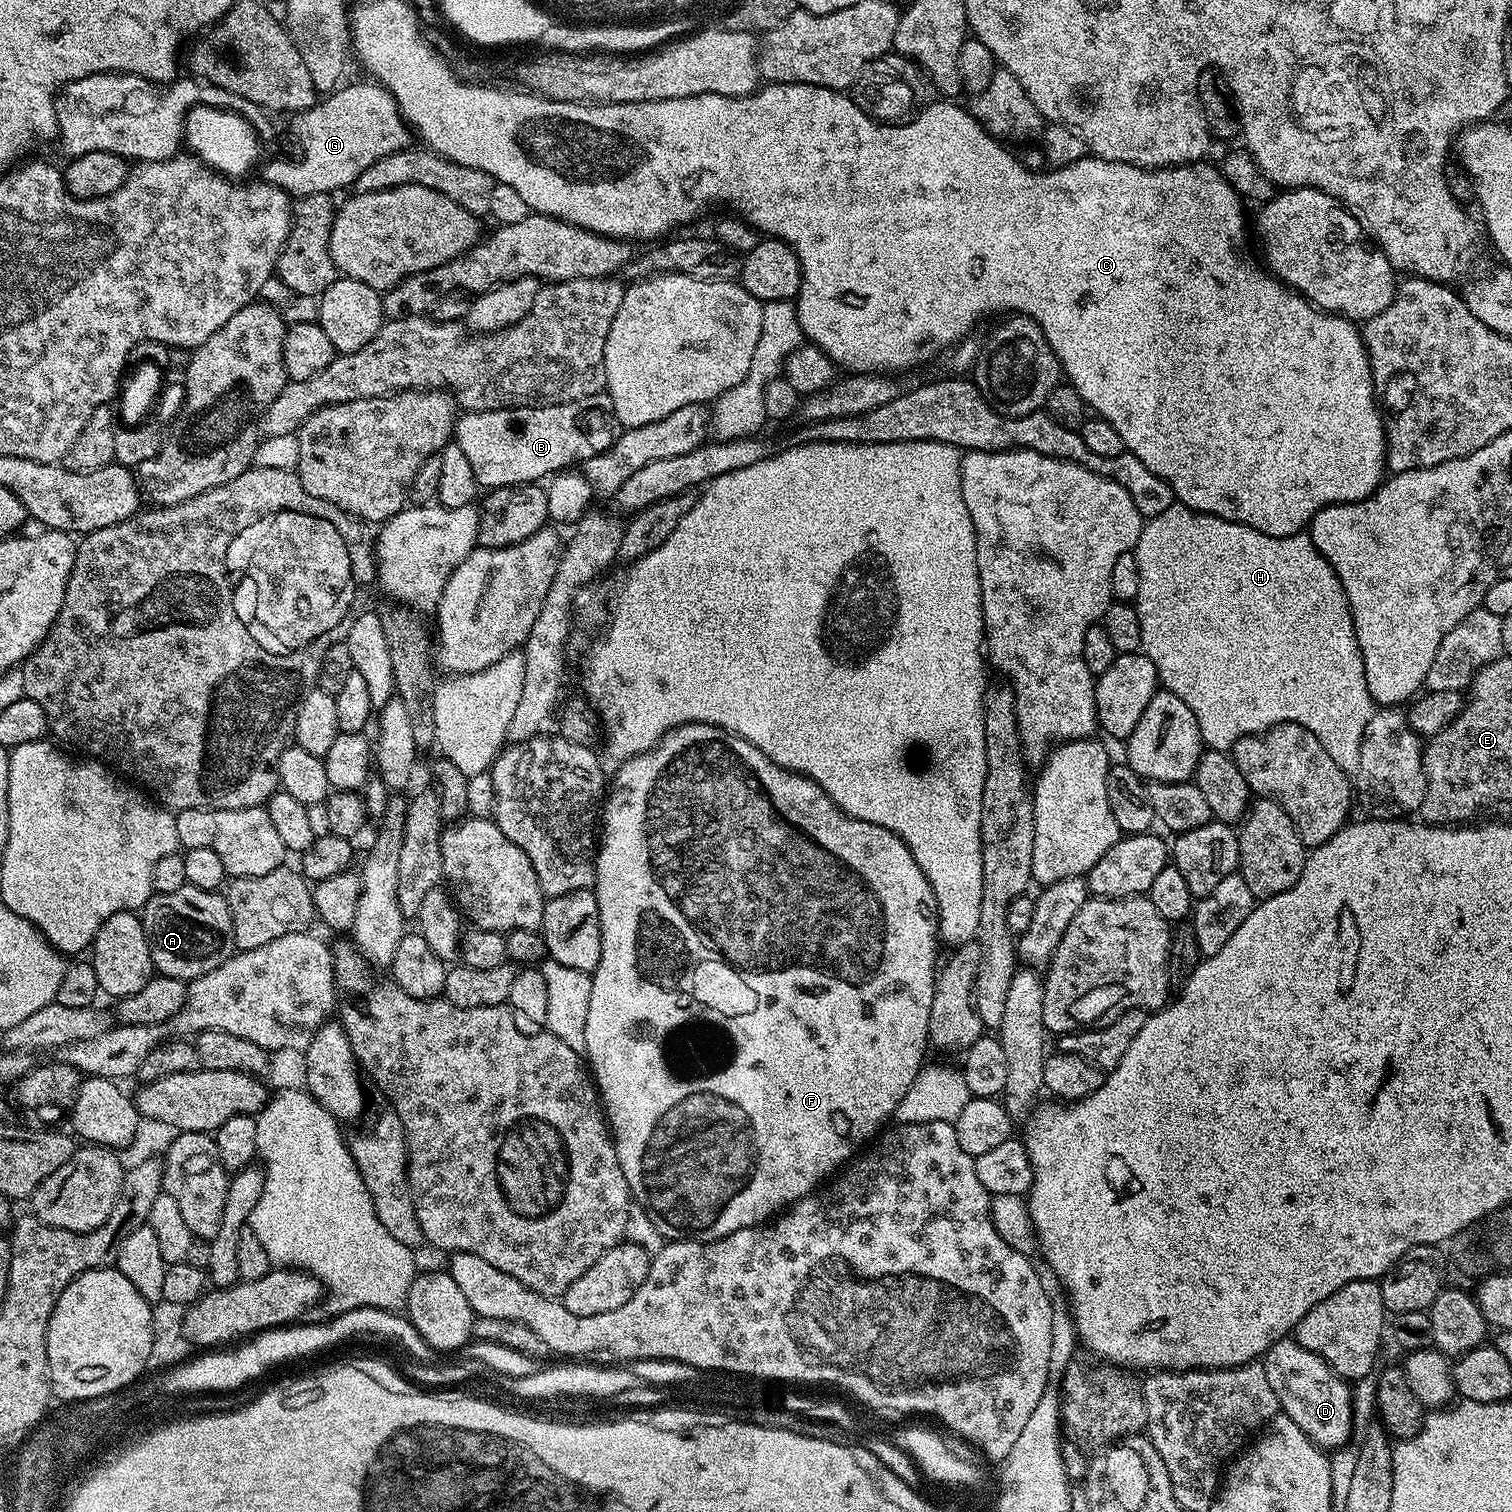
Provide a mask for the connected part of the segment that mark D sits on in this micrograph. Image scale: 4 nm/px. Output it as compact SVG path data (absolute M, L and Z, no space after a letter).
M1285 1338L1274 1342L1274 1346L1270 1346L1270 1350L1265 1352L1262 1357L1262 1363L1266 1370L1266 1379L1270 1381L1270 1390L1274 1390L1280 1403L1280 1412L1289 1416L1294 1422L1298 1422L1300 1429L1319 1448L1335 1450L1344 1447L1353 1439L1353 1389L1350 1387L1349 1381L1345 1380L1343 1376L1339 1376L1321 1356L1303 1348L1295 1338Z

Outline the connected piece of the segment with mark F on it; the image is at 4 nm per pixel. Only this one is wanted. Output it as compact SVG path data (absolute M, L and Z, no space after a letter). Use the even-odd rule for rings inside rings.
M683 724L677 728L672 728L648 752L639 752L636 756L623 761L617 768L620 769L616 772L616 781L613 784L611 781L606 792L606 799L602 804L602 831L598 836L596 850L594 891L598 902L602 952L598 966L590 974L592 977L592 993L590 994L590 1011L586 1014L583 1051L586 1053L586 1060L590 1065L590 1075L602 1101L606 1123L616 1146L618 1162L622 1166L622 1174L626 1174L631 1199L644 1207L646 1214L650 1214L650 1222L654 1222L654 1226L658 1226L658 1230L662 1230L665 1241L717 1240L734 1234L734 1230L763 1225L765 1222L771 1221L777 1214L783 1213L797 1200L812 1195L833 1173L843 1169L857 1155L856 1147L863 1140L869 1139L868 1141L871 1141L881 1131L880 1123L887 1116L891 1117L895 1113L897 1106L900 1105L906 1094L906 1090L910 1090L910 1082L914 1082L914 1078L926 1063L924 1051L929 1051L930 1048L928 1039L930 1002L934 1002L938 972L938 960L936 964L936 944L938 945L936 899L926 874L922 874L918 862L914 862L914 854L910 854L910 850L906 846L906 842L902 842L902 838L898 838L893 832L882 826L874 826L870 822L862 822L858 818L846 815L829 798L826 790L822 790L822 786L818 786L810 778L780 768L773 760L766 758L766 754L762 754L762 750L758 750L740 736L733 736L724 728L719 728L713 724Z

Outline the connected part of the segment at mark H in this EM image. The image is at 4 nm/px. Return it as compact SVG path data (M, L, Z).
M1173 502L1170 510L1162 510L1162 514L1151 517L1145 523L1136 543L1134 555L1138 562L1138 594L1134 607L1138 614L1138 622L1142 622L1140 647L1144 655L1150 658L1150 662L1154 662L1159 683L1167 691L1178 694L1178 698L1182 698L1182 702L1186 702L1186 706L1194 710L1194 718L1198 718L1201 741L1208 748L1228 752L1243 736L1253 736L1279 724L1301 724L1303 728L1310 730L1310 734L1314 734L1314 738L1318 738L1318 742L1322 742L1326 754L1330 754L1330 758L1338 762L1343 772L1356 773L1360 765L1366 722L1370 722L1374 705L1370 686L1366 686L1362 650L1358 646L1358 638L1348 599L1342 590L1342 582L1334 574L1330 562L1326 562L1326 558L1314 546L1311 535L1262 534L1245 524L1230 522L1205 512L1195 512L1185 504Z

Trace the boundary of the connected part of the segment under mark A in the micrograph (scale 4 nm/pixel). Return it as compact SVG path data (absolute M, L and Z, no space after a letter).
M187 883L182 890L174 890L174 894L157 892L144 903L142 919L152 967L159 975L191 982L202 974L210 974L210 970L222 966L234 955L236 943L230 906L227 895L219 891L198 890Z

